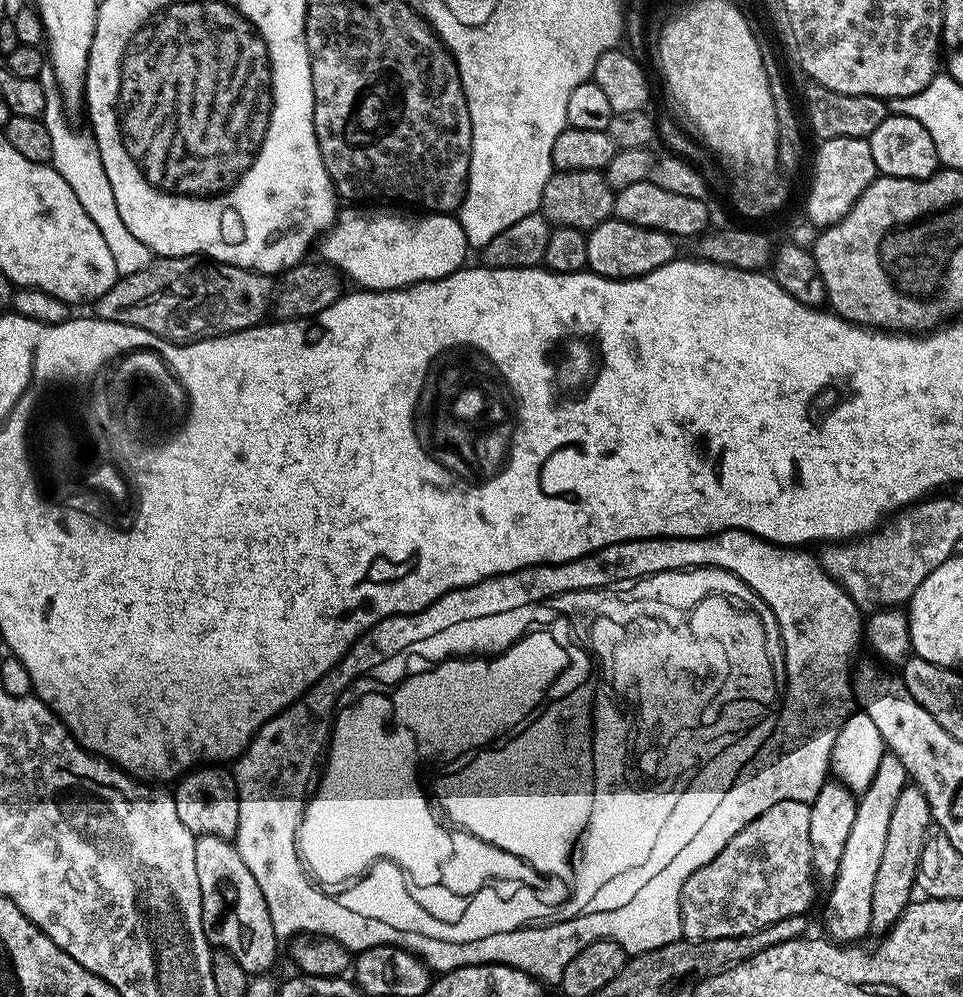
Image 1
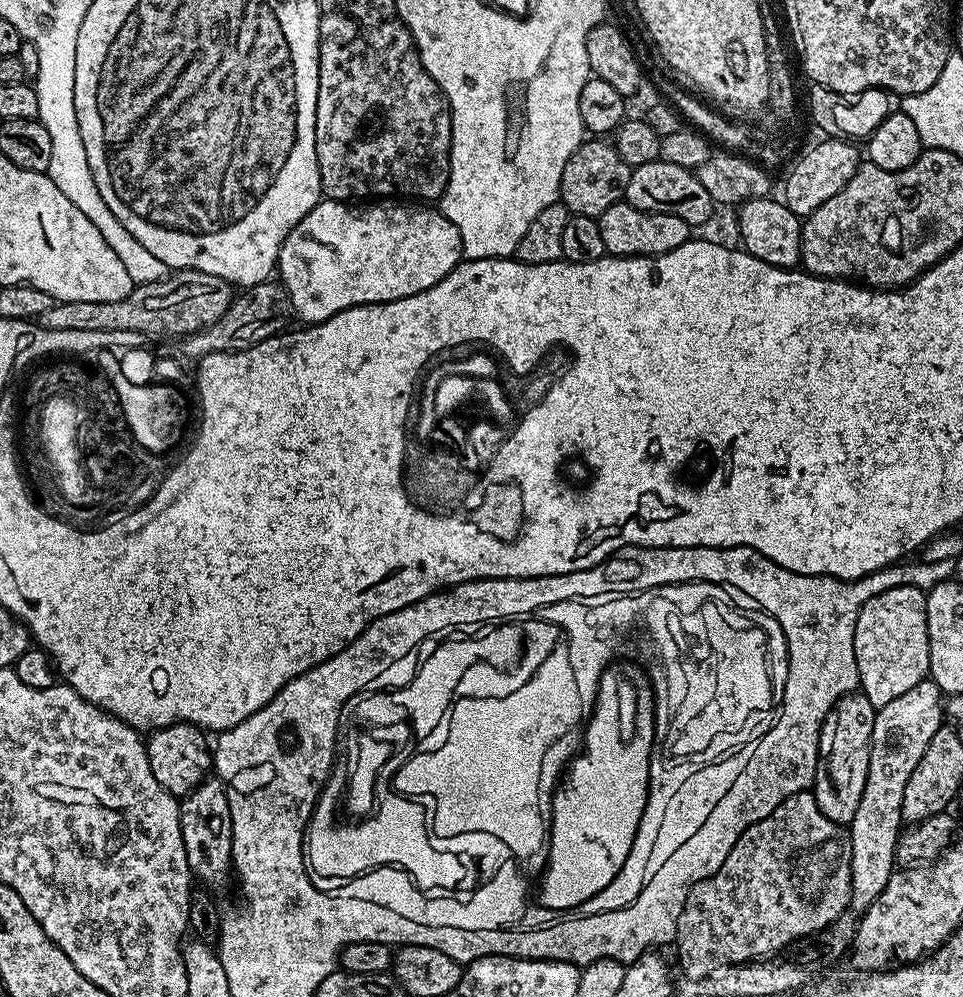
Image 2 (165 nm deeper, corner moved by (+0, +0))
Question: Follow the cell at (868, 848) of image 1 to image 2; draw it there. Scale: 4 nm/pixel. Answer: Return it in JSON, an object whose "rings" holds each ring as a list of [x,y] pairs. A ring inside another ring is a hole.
{"rings":[[[927,678],[911,687],[906,694],[899,695],[894,702],[882,706],[876,713],[874,734],[870,746],[870,770],[866,774],[866,790],[862,790],[862,802],[858,802],[858,810],[850,825],[850,908],[853,913],[863,914],[873,902],[886,890],[896,863],[896,844],[900,841],[902,831],[902,794],[906,791],[906,782],[910,782],[910,774],[914,774],[914,766],[926,754],[926,746],[930,746],[930,738],[938,734],[938,730],[946,720],[946,704],[942,699],[940,687]]]}

